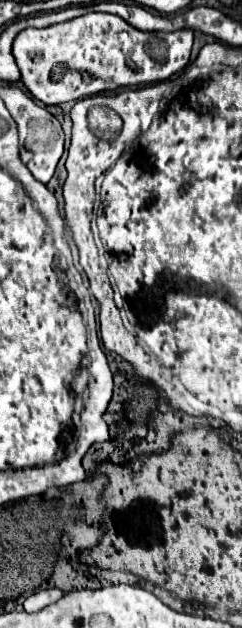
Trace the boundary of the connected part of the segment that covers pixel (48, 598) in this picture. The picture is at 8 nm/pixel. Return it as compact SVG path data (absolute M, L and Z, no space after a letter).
M45 588L45 590L37 590L35 594L31 594L31 596L23 602L23 606L25 606L27 612L37 612L37 610L45 608L47 604L57 602L61 596L63 596L63 592L61 592L59 588Z

